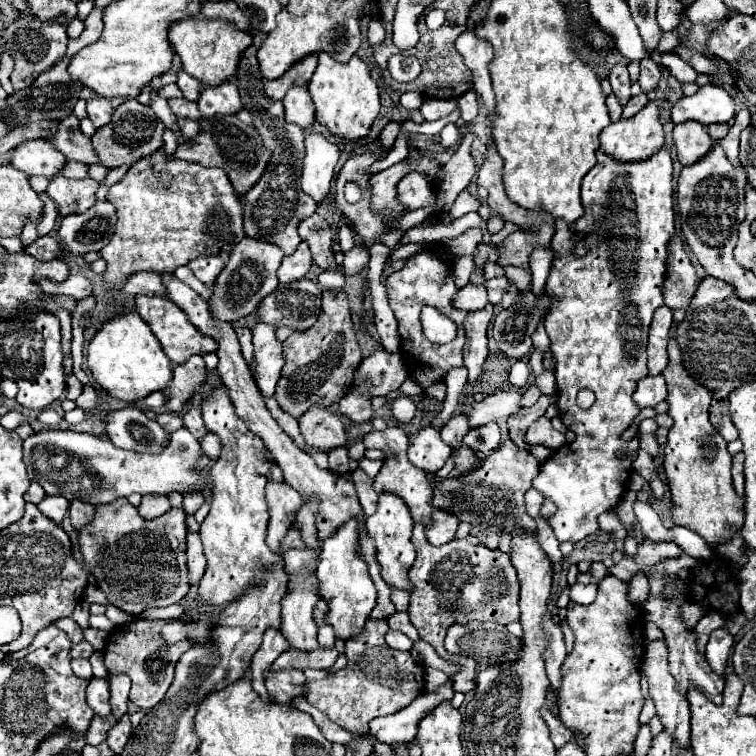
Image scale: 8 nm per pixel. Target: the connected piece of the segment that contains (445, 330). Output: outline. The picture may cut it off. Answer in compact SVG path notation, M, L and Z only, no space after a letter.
M422 309L420 321L424 335L434 343L448 343L456 337L456 325L435 309Z

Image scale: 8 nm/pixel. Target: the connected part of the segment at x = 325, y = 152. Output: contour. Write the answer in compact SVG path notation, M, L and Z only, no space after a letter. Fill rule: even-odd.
M324 135L306 137L306 155L302 161L300 185L306 195L316 203L324 203L330 197L330 183L334 177L334 167L340 159L338 147L330 143Z

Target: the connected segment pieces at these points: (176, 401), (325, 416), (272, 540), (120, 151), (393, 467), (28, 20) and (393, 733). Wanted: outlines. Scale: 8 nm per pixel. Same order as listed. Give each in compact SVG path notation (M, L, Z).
M194 355L184 365L178 365L174 369L174 379L170 387L166 389L170 397L166 403L166 409L172 413L182 413L184 405L196 395L196 389L204 381L206 381L206 365L200 355Z
M310 409L300 419L300 431L308 447L318 451L332 451L336 447L346 447L346 433L342 427L342 419L330 409Z
M268 483L266 485L266 499L270 509L270 525L266 543L272 551L278 549L280 541L286 537L298 509L302 507L302 497L296 489L292 489L288 483Z
M128 99L114 111L112 123L106 125L106 129L96 131L96 135L92 137L92 145L94 149L98 149L98 157L102 157L102 163L108 169L114 169L122 165L132 165L140 157L148 157L154 151L164 149L162 133L164 133L164 125L162 121L158 121L158 117L154 117L154 111L138 103L136 99Z
M388 427L384 431L372 431L368 433L364 439L364 445L366 449L382 449L386 453L386 459L384 459L384 467L380 469L380 473L376 475L374 479L374 489L378 493L392 493L392 495L398 495L410 509L410 515L414 519L414 523L418 525L432 525L432 481L428 479L426 471L418 469L416 465L412 465L406 457L406 449L408 449L408 435L404 429L400 427Z
M20 15L20 19L16 19L4 31L4 39L6 39L4 49L10 51L10 55L16 61L14 71L10 75L10 81L16 91L30 87L42 71L46 71L52 65L56 65L58 61L62 61L62 57L66 55L66 43L68 43L68 35L66 35L64 25L58 25L56 21L40 23L36 17L30 17L30 15Z
M446 681L438 691L432 693L422 693L416 697L408 707L400 709L394 715L386 717L376 717L370 721L370 735L374 735L382 743L408 743L416 739L418 733L418 723L422 717L426 717L430 711L434 711L442 703L450 703L454 697L452 681Z

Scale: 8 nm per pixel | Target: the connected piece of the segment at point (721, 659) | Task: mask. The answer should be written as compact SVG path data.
M724 627L710 635L710 641L706 645L706 661L710 663L714 673L724 675L730 653L732 653L732 645L734 645L734 639Z

